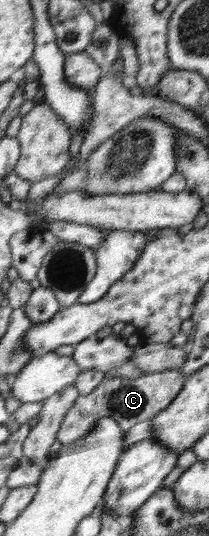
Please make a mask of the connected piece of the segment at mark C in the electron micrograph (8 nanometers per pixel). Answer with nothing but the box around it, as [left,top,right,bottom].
[55,366,186,445]

